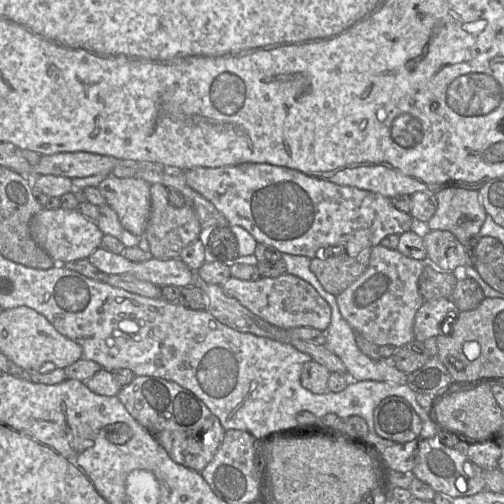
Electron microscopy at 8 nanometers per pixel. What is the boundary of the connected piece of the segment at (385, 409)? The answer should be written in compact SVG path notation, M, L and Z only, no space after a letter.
M390 396L374 410L373 424L381 438L405 444L419 439L423 421L406 399Z

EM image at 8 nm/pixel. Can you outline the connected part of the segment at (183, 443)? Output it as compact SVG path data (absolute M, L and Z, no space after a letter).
M135 376L117 395L130 415L143 426L176 463L201 473L220 447L225 429L191 391L156 376Z

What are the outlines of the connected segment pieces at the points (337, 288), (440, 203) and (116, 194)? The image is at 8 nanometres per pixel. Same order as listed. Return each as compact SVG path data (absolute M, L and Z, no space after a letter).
M366 247L356 256L314 257L310 269L323 288L337 297L367 270L372 248Z
M447 188L435 194L437 209L427 224L420 228L424 231L445 230L451 232L457 240L468 249L470 240L476 236L487 218L487 212L477 190L464 188Z
M109 175L97 189L117 213L121 225L131 234L142 237L150 214L150 187L141 178Z

